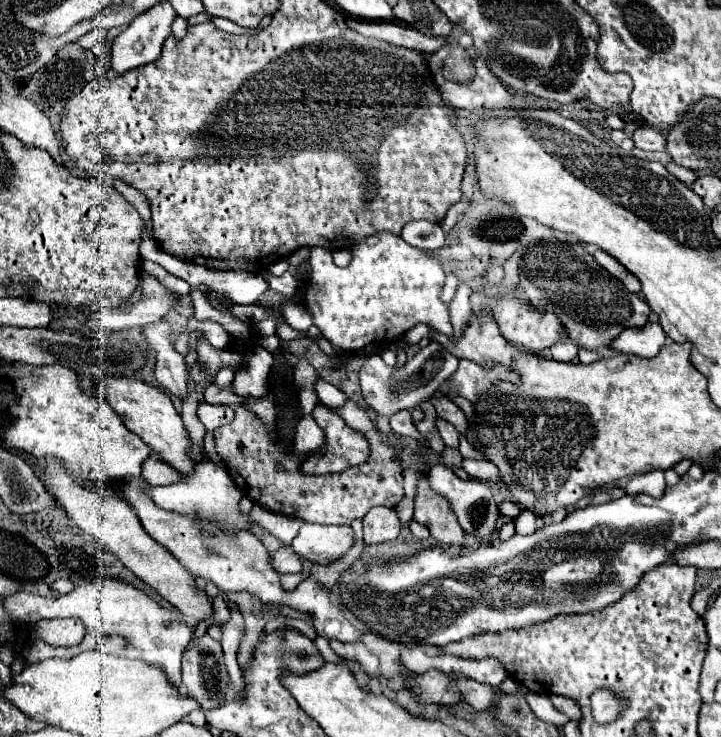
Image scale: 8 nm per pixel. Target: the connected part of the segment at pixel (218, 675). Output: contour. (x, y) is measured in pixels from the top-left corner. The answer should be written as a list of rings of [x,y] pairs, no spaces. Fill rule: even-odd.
[[[204,635],[200,639],[192,639],[186,653],[184,653],[184,665],[182,665],[182,683],[184,691],[192,695],[200,703],[202,711],[210,711],[216,707],[222,707],[226,703],[226,691],[228,691],[228,671],[224,665],[222,647],[218,641],[214,641],[210,635]]]

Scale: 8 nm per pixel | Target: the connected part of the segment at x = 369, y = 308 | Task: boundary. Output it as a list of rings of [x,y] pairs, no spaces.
[[[388,231],[376,233],[350,249],[352,261],[348,267],[336,267],[332,263],[330,251],[322,247],[314,247],[310,253],[312,265],[312,287],[306,291],[306,307],[312,313],[314,325],[322,329],[322,335],[336,347],[344,351],[360,349],[372,341],[398,341],[404,331],[414,327],[416,323],[430,323],[438,331],[450,331],[450,309],[440,299],[440,291],[444,287],[444,271],[440,261],[426,257],[424,251],[408,245],[400,235],[392,235]]]

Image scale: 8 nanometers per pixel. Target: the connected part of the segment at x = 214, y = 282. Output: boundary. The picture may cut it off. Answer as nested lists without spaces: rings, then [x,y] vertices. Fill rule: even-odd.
[[[144,231],[142,233],[142,245],[140,245],[140,257],[142,259],[148,259],[148,261],[154,261],[158,265],[162,265],[168,273],[188,281],[192,287],[198,287],[198,285],[208,285],[210,289],[214,289],[216,293],[220,295],[226,295],[230,297],[234,303],[238,305],[252,305],[258,301],[258,297],[268,289],[268,283],[262,275],[254,275],[254,273],[246,273],[246,271],[230,271],[230,269],[212,269],[212,267],[200,267],[200,265],[194,265],[192,261],[184,261],[184,259],[178,259],[170,253],[164,253],[158,245],[154,245],[152,237]]]

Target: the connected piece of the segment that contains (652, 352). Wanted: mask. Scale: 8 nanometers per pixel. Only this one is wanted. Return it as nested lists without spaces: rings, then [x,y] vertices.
[[[648,321],[644,327],[632,327],[614,339],[612,347],[620,353],[634,353],[640,357],[656,357],[666,343],[664,329],[660,323]]]

